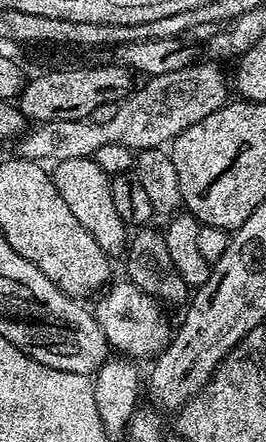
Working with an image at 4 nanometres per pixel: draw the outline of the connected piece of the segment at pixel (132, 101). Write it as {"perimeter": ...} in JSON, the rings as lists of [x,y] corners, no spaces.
{"perimeter":[[[201,60],[179,72],[167,72],[163,76],[150,78],[142,90],[134,89],[118,105],[114,118],[107,120],[107,124],[95,124],[84,118],[34,125],[16,139],[16,157],[26,158],[28,162],[56,164],[63,160],[92,158],[95,152],[99,152],[99,148],[103,148],[103,144],[123,144],[134,152],[164,147],[187,128],[191,128],[191,124],[199,124],[203,116],[211,116],[211,112],[226,105],[231,86],[225,83],[221,69],[212,60]]]}

